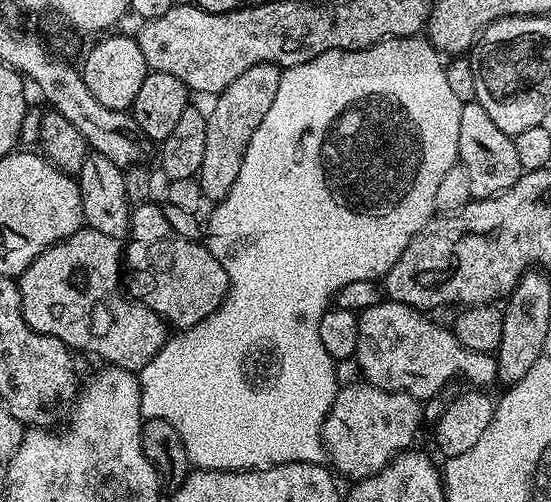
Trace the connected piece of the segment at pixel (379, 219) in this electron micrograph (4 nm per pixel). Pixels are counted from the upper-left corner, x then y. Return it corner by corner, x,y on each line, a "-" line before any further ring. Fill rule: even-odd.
413,37
411,39
384,39
380,43
375,43
374,46
367,47
361,51
331,51
330,53
322,53
322,57
314,57
314,61
306,61
302,65
294,65
281,70
278,93
275,94
274,101
271,102
270,109
266,112
266,117
263,117
262,123
258,125
258,129
255,129
254,135
250,137
250,143
246,146
245,155
242,157
242,167
238,172
237,180
234,181
233,187
226,193
224,199
221,199
212,207
214,209
212,216
208,219
208,223
206,219
206,246
210,253
214,253
214,257
218,257
218,265
222,265
222,269
226,269
228,296
220,303
217,311
210,313
210,317
206,317
198,325
173,334
168,342
162,345
159,353
138,372
141,416
144,419
170,421
170,425
174,425
174,429
178,429
178,437
182,437
182,441
186,445
188,462
193,468
202,471
255,471
265,467
281,467
287,463
323,464
325,462
324,439
320,436
320,430
326,421
326,413
330,413
330,405
334,401
338,390
338,382
336,383
336,367
338,367
338,363
337,360
328,358
326,349
322,346
322,340
318,338
318,321
322,321
322,317
329,307
333,306
338,289
342,289
342,285
350,285
350,281
383,280
384,274
394,265
394,261
398,261
398,257
402,257
406,245
410,245
412,238
437,214
434,196
438,194
438,184
441,183
442,177
458,162
460,157
458,153
458,117
460,116
462,104
458,101
458,97
454,97
454,93
450,90
450,84
446,82
445,66
446,63
442,58
441,52
437,51
428,42
427,38

